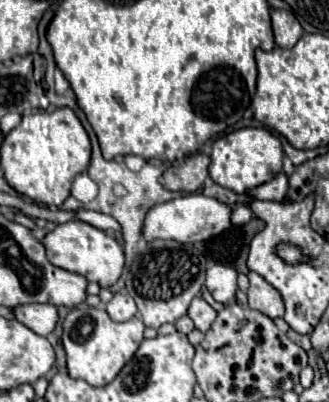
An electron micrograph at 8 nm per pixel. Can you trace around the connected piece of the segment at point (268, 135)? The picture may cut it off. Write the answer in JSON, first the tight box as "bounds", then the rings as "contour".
{"bounds":[208,128,284,194],"contour":[[[240,128],[240,130],[234,130],[234,132],[214,140],[212,154],[210,154],[212,162],[210,162],[208,172],[216,184],[242,194],[258,184],[272,180],[282,168],[282,154],[284,154],[282,144],[270,130]]]}

